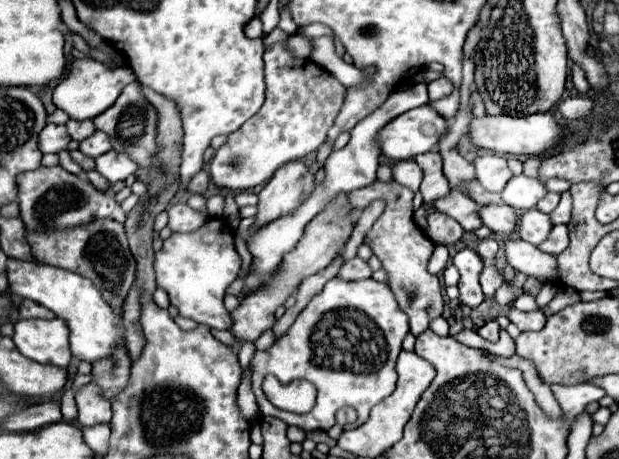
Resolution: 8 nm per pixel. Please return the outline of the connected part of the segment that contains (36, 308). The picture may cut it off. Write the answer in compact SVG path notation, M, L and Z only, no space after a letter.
M22 301L20 303L20 309L18 309L18 315L20 319L54 319L54 313L38 303L32 303L32 301Z

